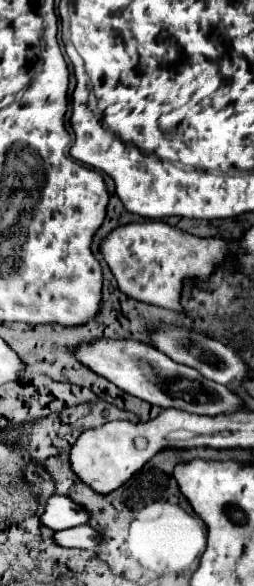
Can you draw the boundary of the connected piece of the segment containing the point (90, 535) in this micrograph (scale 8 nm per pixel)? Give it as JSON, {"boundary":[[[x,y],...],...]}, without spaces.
{"boundary":[[[82,525],[76,529],[56,531],[54,539],[62,547],[78,547],[78,549],[96,549],[100,545],[100,533],[90,525]]]}

